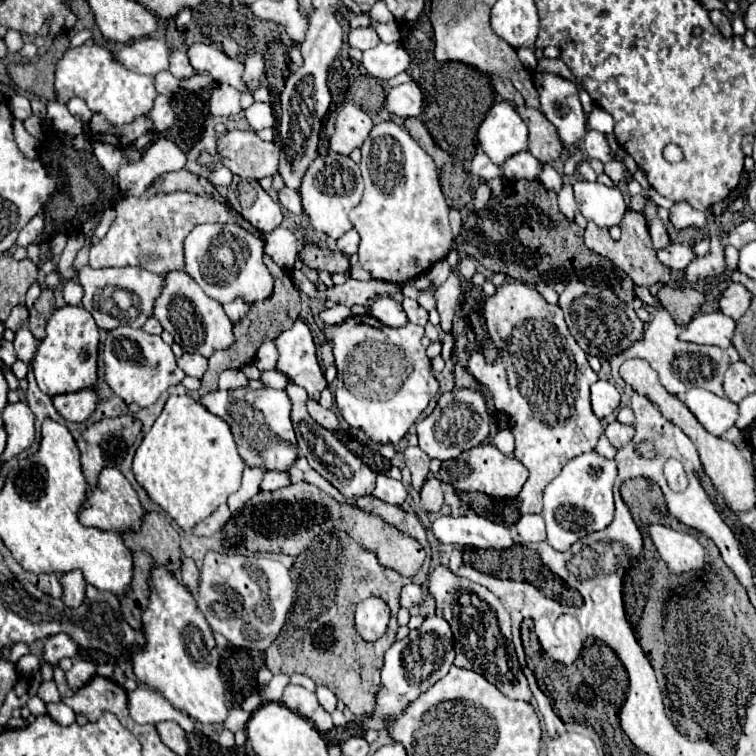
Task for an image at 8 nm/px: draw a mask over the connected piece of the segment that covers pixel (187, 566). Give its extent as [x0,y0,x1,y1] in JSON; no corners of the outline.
[176,558,200,594]

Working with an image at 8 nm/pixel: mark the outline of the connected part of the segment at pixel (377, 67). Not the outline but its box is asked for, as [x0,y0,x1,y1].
[364,42,410,82]

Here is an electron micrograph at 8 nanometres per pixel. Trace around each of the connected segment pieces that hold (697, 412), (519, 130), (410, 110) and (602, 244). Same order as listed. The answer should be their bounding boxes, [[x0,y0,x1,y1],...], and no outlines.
[[684,388,738,436],[478,100,528,166],[386,80,422,120],[584,210,670,288]]

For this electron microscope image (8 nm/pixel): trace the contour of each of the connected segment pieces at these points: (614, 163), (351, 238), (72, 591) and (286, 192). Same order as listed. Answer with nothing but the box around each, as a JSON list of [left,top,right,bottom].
[[606,160,624,184],[338,230,360,256],[60,572,86,606],[278,188,302,216]]

